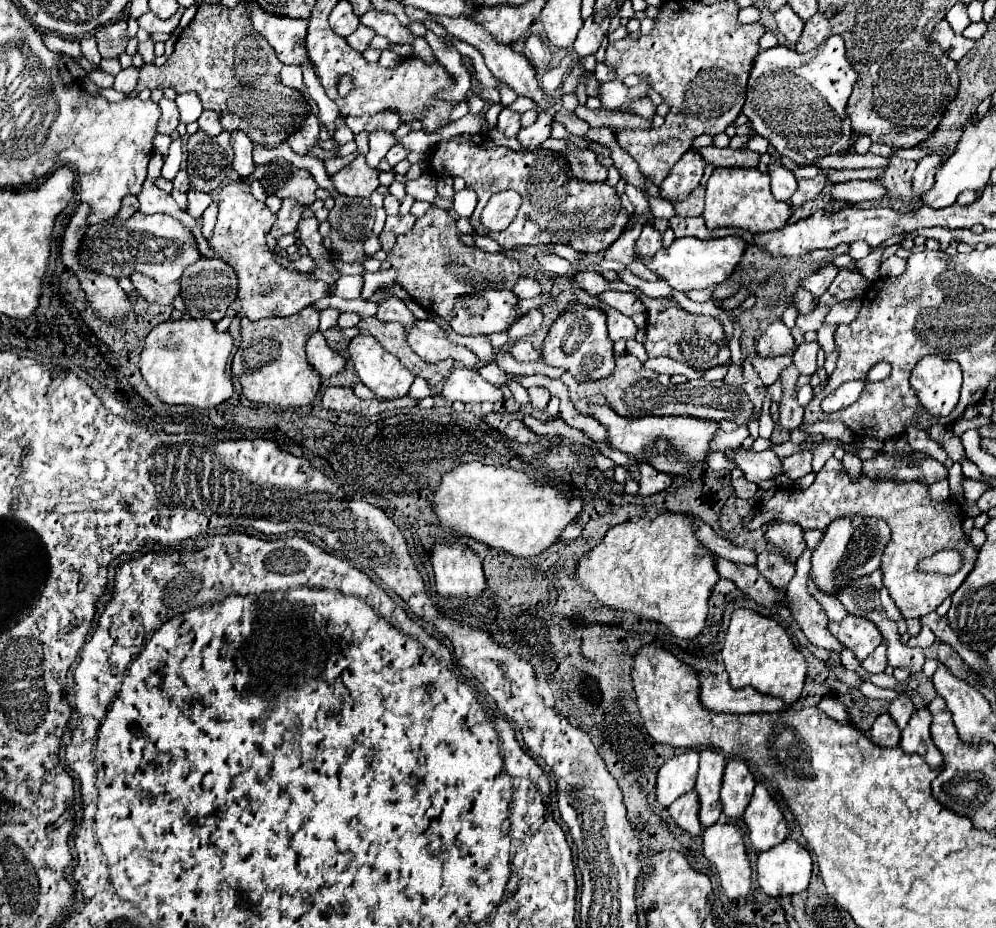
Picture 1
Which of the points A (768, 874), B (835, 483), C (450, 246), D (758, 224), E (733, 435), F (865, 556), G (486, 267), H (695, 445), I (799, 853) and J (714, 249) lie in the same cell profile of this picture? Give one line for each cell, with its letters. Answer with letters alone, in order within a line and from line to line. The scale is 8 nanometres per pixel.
A I
B
C G
D
E
F
H
J

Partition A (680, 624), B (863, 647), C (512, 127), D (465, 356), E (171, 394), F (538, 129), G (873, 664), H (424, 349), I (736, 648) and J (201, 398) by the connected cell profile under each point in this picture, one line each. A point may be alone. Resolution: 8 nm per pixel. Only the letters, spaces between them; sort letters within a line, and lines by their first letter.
A
B
C
D H
E J
F
G
I

